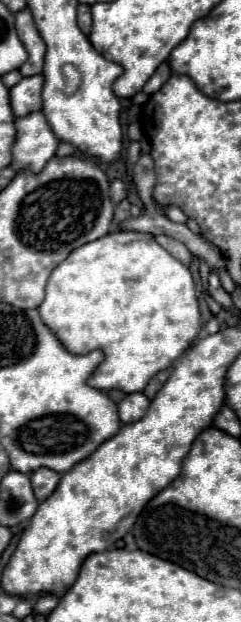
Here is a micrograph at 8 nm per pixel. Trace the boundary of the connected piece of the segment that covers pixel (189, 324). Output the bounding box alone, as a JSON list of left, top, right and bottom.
[39,231,203,393]

